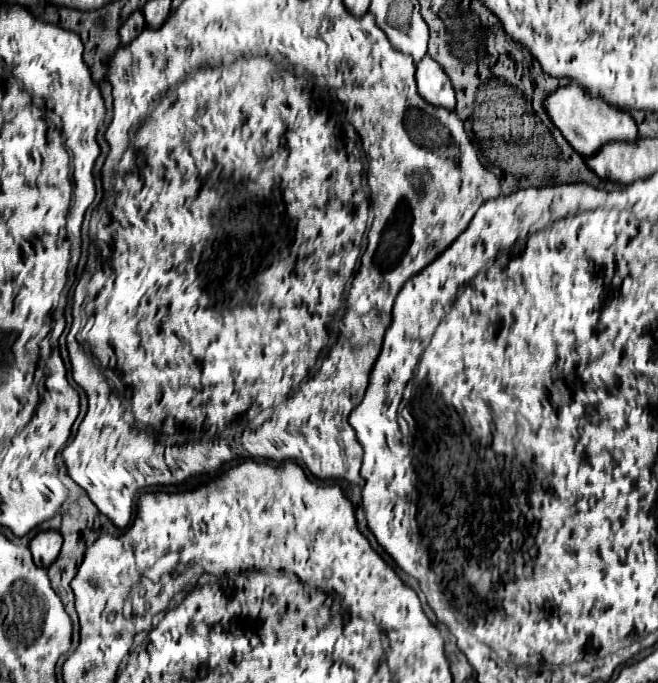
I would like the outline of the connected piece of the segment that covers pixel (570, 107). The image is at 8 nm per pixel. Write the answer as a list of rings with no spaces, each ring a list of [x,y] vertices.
[[[567,84],[557,88],[549,98],[545,100],[545,108],[551,114],[555,126],[563,132],[563,136],[569,140],[569,144],[583,156],[593,156],[605,146],[607,142],[635,142],[639,140],[639,130],[637,122],[629,112],[621,112],[603,100],[589,100],[577,88],[577,84]]]

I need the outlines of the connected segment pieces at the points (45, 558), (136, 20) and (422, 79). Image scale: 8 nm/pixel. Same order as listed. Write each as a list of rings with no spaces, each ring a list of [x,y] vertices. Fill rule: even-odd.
[[[59,530],[39,532],[29,544],[33,562],[41,568],[49,568],[49,564],[53,564],[53,560],[57,560],[61,552],[61,544],[63,544],[63,536],[59,534]]]
[[[137,10],[137,12],[133,12],[133,14],[123,22],[123,26],[119,28],[121,44],[129,44],[129,42],[133,42],[143,30],[145,30],[145,20],[143,20],[141,10]]]
[[[425,58],[417,64],[417,88],[419,94],[433,106],[441,106],[447,110],[455,110],[455,90],[443,68],[433,60]]]

